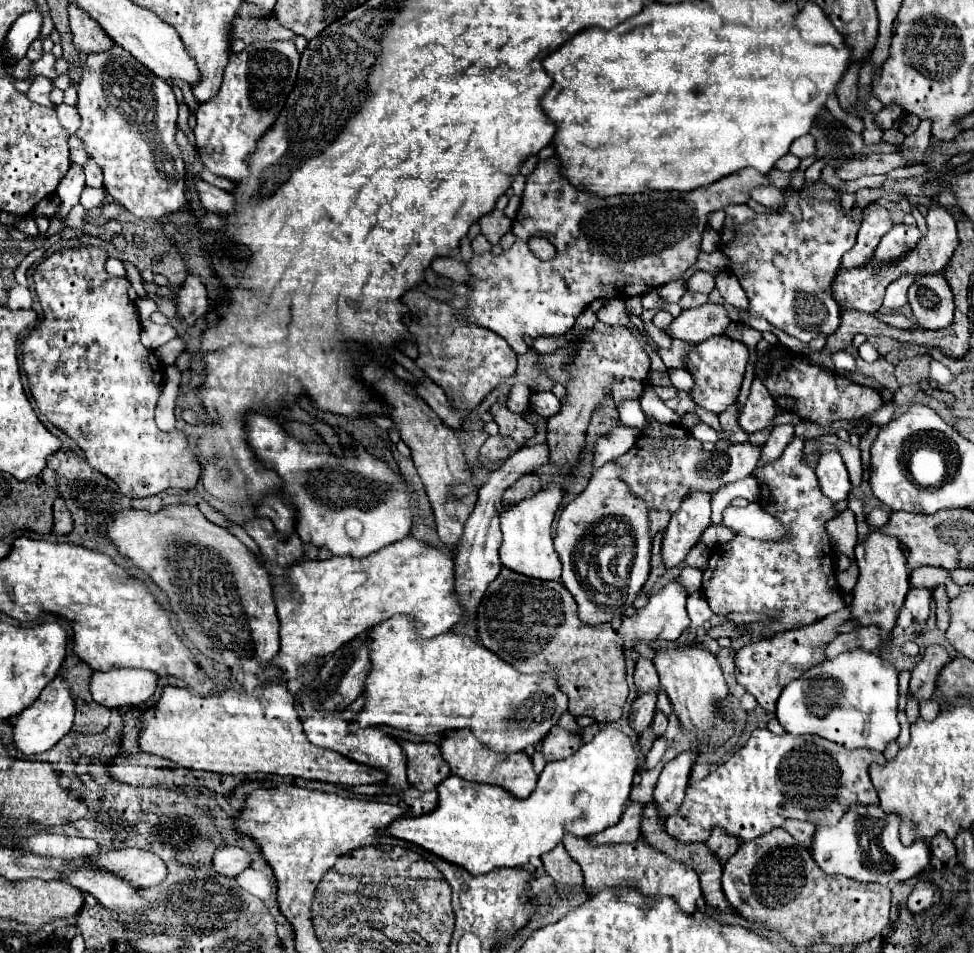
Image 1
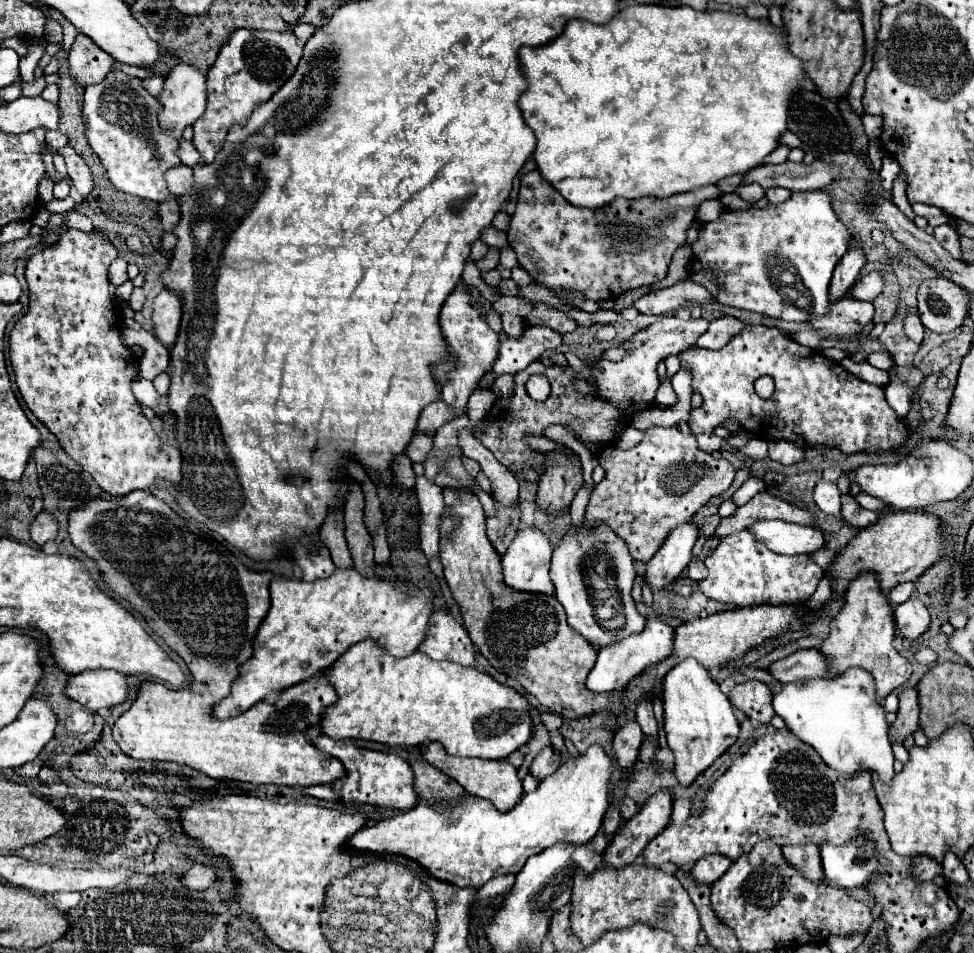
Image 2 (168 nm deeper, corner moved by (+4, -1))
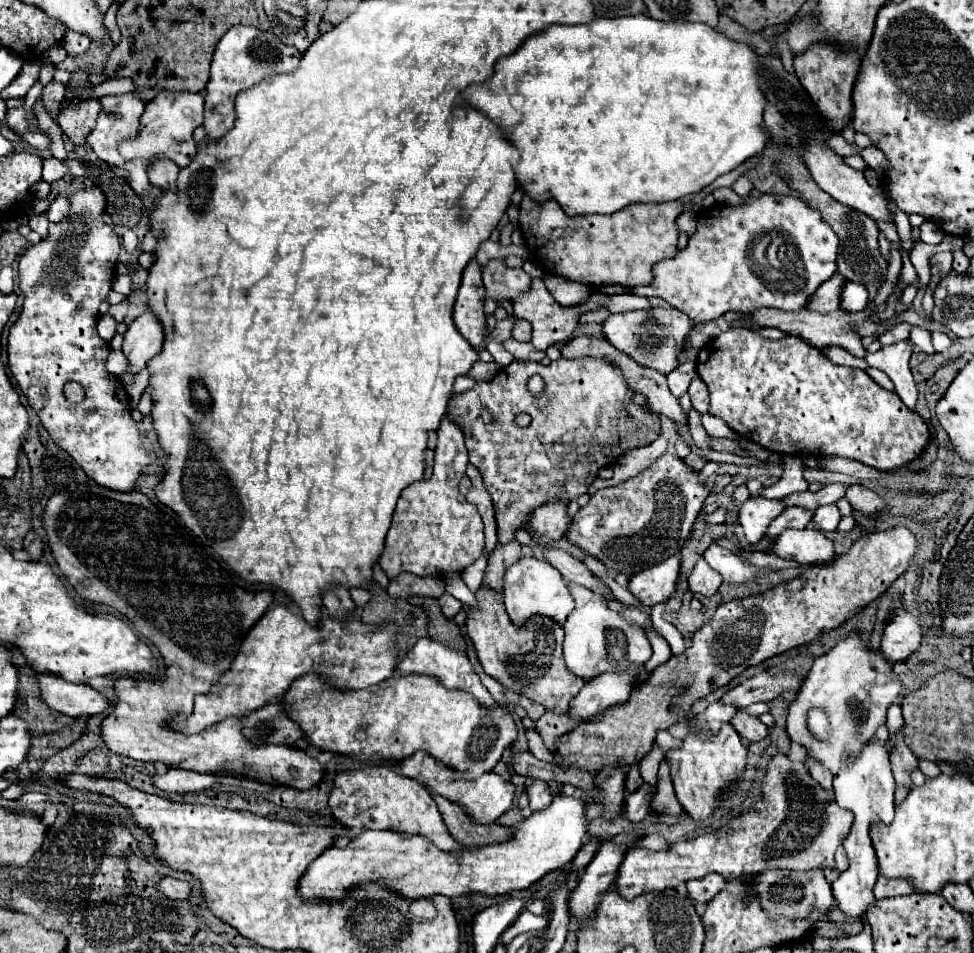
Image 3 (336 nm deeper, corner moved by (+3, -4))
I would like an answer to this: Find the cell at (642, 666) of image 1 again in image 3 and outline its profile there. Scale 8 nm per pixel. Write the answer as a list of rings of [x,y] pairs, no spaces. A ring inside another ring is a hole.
[[[644,784],[640,790],[636,790],[634,794],[630,794],[626,798],[626,804],[624,804],[624,814],[630,822],[642,822],[648,814],[650,814],[650,802],[648,802],[648,796],[650,796],[650,786]]]

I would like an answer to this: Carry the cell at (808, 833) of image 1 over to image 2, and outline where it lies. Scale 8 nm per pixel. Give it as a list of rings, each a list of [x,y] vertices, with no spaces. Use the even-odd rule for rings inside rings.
[[[803,843],[797,847],[783,847],[783,855],[789,863],[797,865],[797,869],[803,871],[807,879],[823,879],[821,875],[821,857],[819,857],[819,847],[815,843]]]

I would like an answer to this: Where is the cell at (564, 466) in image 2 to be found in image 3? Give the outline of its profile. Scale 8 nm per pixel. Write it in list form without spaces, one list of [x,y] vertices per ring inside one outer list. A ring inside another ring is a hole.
[[[552,502],[544,504],[542,508],[536,508],[530,516],[530,532],[540,538],[546,546],[560,540],[570,526],[570,518],[566,514],[564,502]]]

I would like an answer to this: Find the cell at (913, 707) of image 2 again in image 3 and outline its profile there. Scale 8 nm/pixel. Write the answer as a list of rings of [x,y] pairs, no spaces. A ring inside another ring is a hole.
[[[902,732],[896,734],[896,748],[890,754],[890,764],[892,764],[892,774],[896,780],[896,786],[904,786],[904,788],[912,788],[912,780],[910,780],[910,772],[914,768],[918,768],[918,758],[910,752],[910,748],[904,744],[902,740]]]

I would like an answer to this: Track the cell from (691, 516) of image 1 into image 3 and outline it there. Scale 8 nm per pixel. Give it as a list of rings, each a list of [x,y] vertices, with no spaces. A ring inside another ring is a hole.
[[[680,556],[668,558],[666,562],[652,566],[650,570],[634,574],[628,582],[628,590],[640,600],[642,606],[652,608],[654,604],[666,602],[674,594],[678,572],[680,572]]]

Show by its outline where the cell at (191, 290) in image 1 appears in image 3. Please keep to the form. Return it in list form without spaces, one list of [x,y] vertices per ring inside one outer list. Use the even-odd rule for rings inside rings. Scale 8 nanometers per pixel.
[[[152,312],[138,316],[128,326],[122,342],[122,352],[128,360],[128,372],[138,374],[142,368],[146,368],[146,362],[162,350],[162,342],[164,330],[158,318],[154,318]]]

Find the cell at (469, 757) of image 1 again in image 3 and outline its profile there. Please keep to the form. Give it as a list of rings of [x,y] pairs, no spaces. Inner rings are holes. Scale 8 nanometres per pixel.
[[[416,752],[410,758],[402,760],[400,764],[400,774],[406,778],[412,778],[416,782],[420,782],[424,788],[428,788],[434,794],[444,796],[450,802],[458,802],[458,806],[462,806],[466,810],[466,814],[474,820],[474,822],[494,822],[498,820],[506,810],[510,810],[512,806],[512,798],[514,798],[514,786],[506,780],[502,780],[498,774],[494,772],[486,772],[476,780],[464,780],[462,774],[438,764],[434,758],[428,758],[426,752]]]

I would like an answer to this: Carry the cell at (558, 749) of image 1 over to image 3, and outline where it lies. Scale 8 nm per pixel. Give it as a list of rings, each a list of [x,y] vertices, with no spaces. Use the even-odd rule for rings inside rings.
[[[532,780],[532,784],[528,786],[528,798],[530,798],[530,810],[538,812],[550,806],[552,802],[552,794],[548,790],[548,784],[544,780]]]

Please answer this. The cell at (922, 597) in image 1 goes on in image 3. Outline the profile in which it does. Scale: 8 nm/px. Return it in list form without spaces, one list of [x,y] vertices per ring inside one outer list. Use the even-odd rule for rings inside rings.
[[[900,608],[894,620],[888,622],[884,628],[880,652],[890,664],[904,662],[912,652],[918,650],[920,640],[922,640],[922,626],[918,618]]]

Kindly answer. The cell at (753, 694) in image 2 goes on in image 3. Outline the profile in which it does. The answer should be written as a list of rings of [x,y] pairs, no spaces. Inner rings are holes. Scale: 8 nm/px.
[[[738,710],[730,724],[740,734],[740,738],[746,740],[746,744],[760,742],[760,740],[764,740],[768,736],[768,726],[764,726],[758,718],[748,716],[744,710]]]

